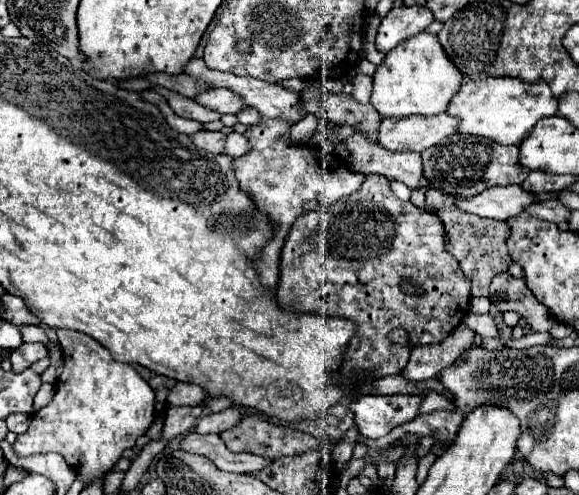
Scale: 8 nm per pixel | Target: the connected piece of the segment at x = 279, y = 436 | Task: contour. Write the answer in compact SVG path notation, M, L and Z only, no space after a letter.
M257 415L245 417L241 421L241 425L225 431L221 435L221 439L225 441L227 449L233 451L233 453L253 453L253 455L263 455L263 457L269 457L269 459L277 459L281 455L301 455L301 453L317 449L325 443L325 439L315 439L315 437L305 435L305 433L293 429L293 427L269 423L269 421L265 421L263 417L257 417Z

